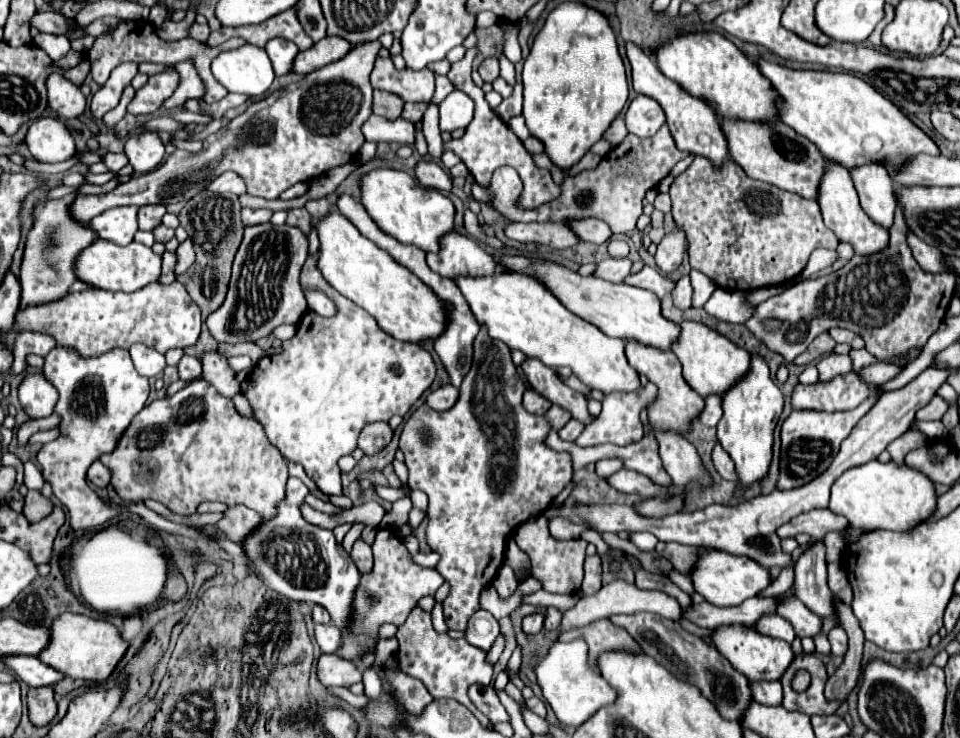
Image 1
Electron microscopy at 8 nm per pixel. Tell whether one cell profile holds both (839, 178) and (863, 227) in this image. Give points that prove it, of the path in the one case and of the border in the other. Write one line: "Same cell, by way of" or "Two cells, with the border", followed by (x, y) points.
Same cell, by way of (845, 204)

